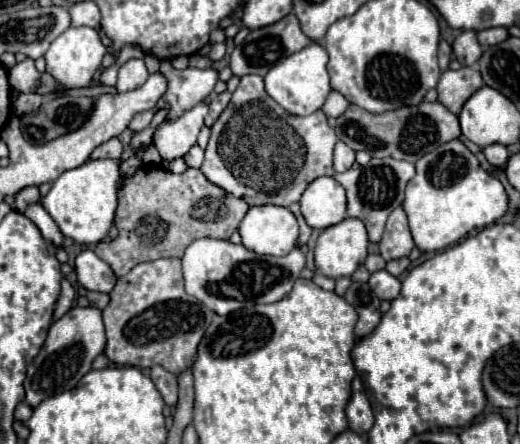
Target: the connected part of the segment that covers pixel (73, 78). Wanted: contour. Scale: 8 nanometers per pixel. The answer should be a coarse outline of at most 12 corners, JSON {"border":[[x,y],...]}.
{"border":[[89,26],[67,28],[45,52],[47,72],[85,88],[107,48]]}

